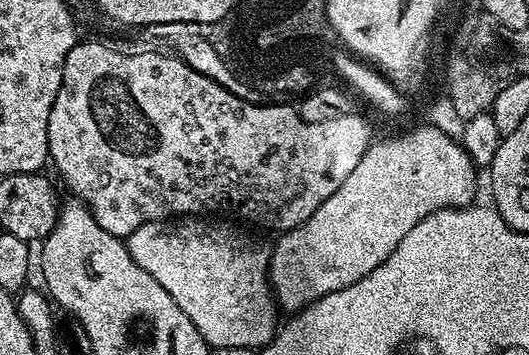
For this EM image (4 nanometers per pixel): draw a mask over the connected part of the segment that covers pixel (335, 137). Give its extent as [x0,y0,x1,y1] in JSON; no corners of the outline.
[47,39,373,238]

